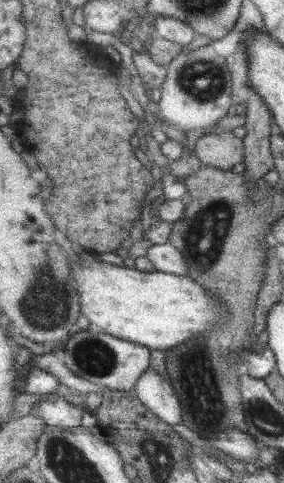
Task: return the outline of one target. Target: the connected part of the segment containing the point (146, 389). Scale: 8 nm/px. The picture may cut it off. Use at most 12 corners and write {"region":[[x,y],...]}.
{"region":[[147,369],[141,402],[169,424],[182,424],[182,402],[167,377]]}

